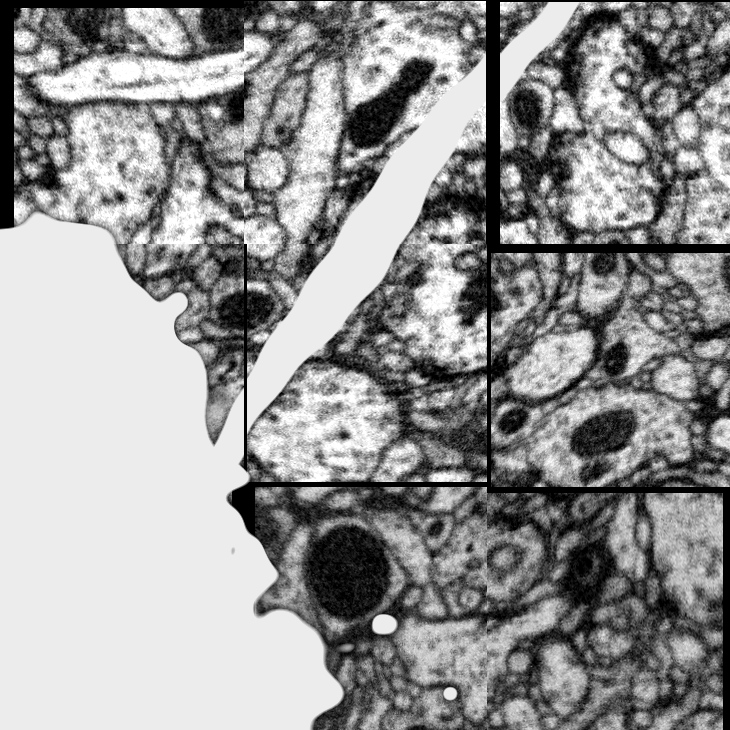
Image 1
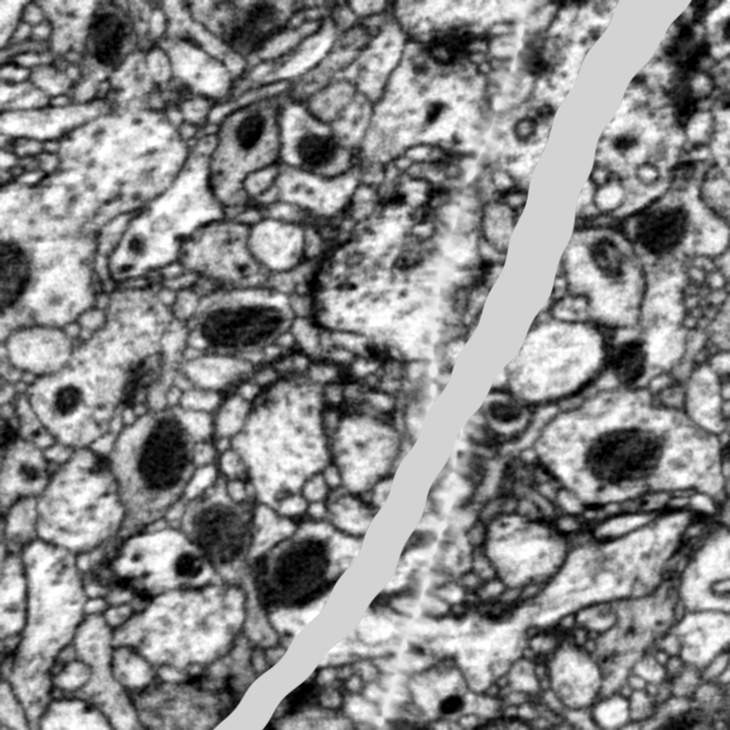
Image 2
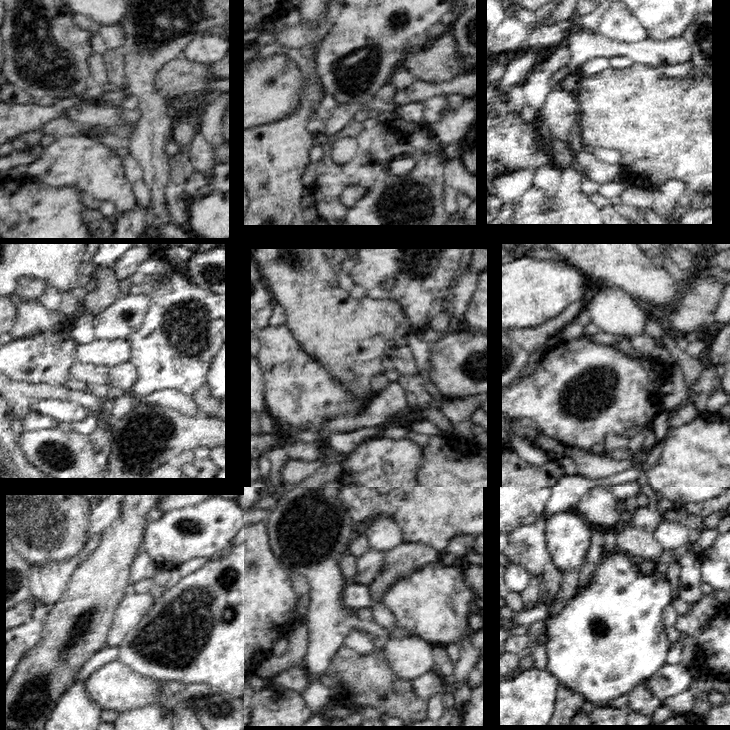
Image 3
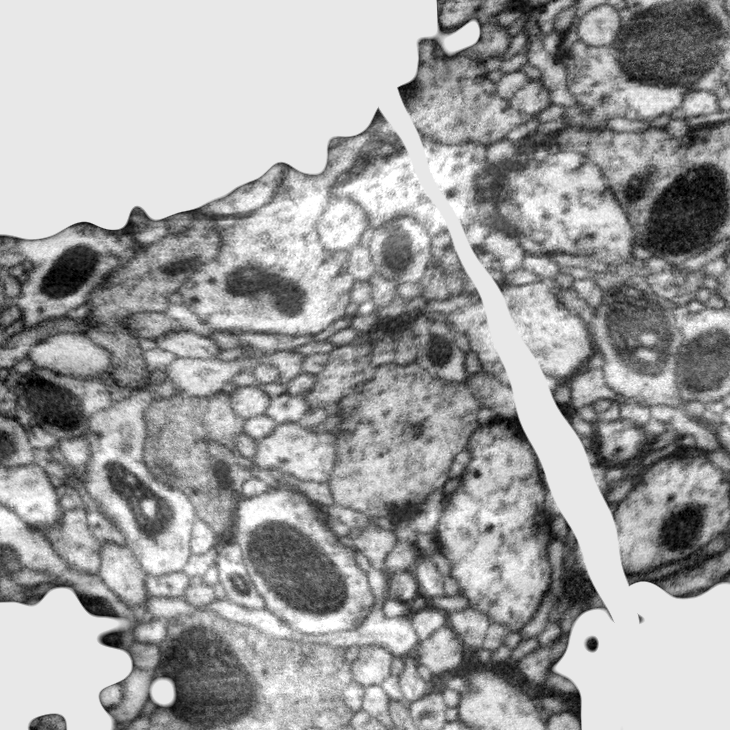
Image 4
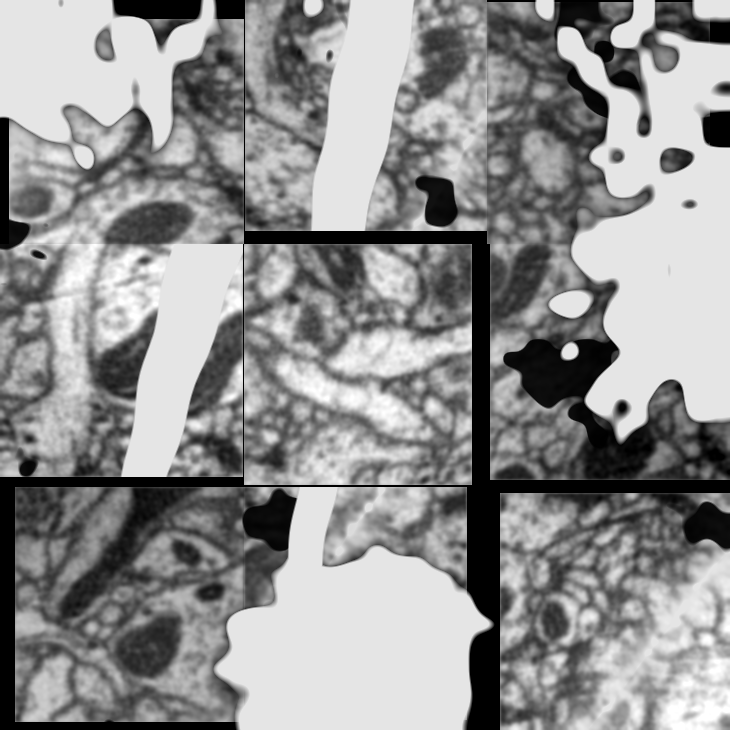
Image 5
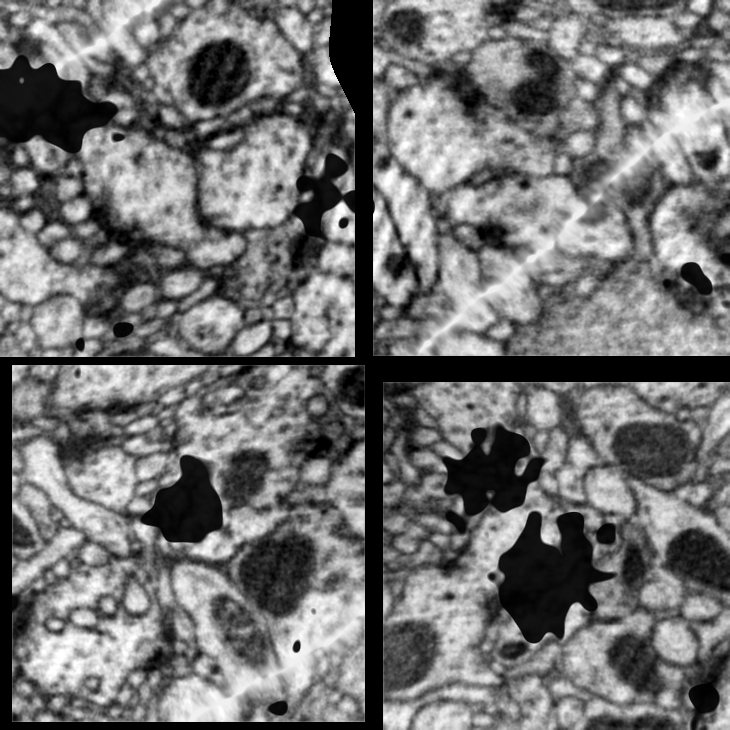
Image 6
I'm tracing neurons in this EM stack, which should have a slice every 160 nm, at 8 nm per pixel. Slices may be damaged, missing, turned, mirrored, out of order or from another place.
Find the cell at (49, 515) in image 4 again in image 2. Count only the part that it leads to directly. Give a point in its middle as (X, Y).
(56, 601)

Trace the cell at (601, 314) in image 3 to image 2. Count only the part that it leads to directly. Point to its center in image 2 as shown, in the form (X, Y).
(681, 226)

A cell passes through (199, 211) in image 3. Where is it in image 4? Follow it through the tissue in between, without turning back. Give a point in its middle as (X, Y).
(343, 227)

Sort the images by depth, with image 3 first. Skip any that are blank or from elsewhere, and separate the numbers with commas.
3, 5, 1, 2, 6, 4

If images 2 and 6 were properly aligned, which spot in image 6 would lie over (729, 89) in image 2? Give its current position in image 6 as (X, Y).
(344, 439)

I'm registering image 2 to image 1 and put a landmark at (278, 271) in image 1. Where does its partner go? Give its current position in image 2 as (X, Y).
(276, 282)

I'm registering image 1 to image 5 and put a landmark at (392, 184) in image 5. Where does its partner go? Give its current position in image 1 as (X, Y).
(389, 427)

